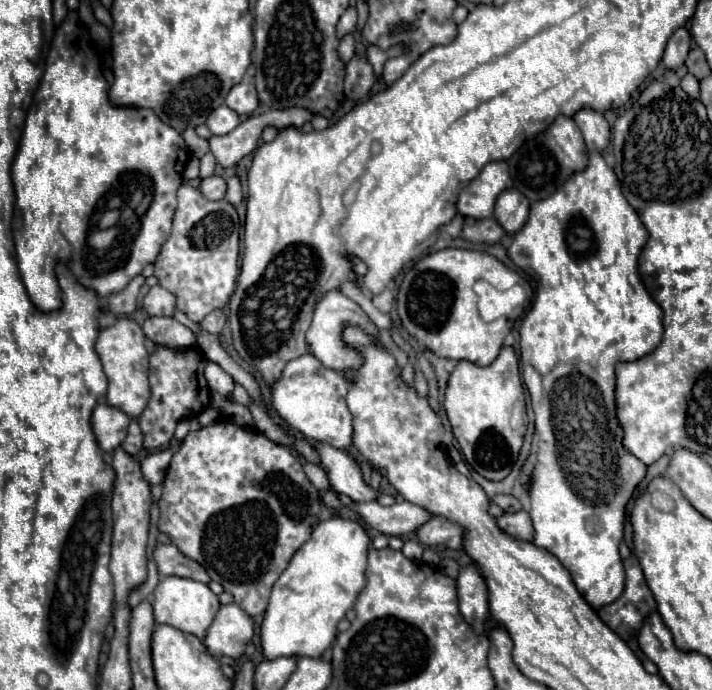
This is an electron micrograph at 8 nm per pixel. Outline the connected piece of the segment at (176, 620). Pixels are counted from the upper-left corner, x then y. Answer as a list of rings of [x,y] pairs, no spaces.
[[[165,576],[159,580],[153,592],[153,616],[159,624],[169,624],[181,632],[195,634],[197,638],[205,636],[215,612],[219,610],[219,598],[209,590],[207,584],[199,584],[197,580],[183,580],[179,576]]]

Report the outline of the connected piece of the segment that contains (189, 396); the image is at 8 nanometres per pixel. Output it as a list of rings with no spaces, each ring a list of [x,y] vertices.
[[[157,344],[155,350],[149,354],[151,398],[147,402],[147,408],[137,418],[139,428],[143,432],[143,446],[147,452],[165,450],[169,446],[169,440],[173,438],[177,422],[185,418],[193,418],[209,406],[211,394],[205,380],[207,362],[209,360],[199,352],[199,348],[177,350],[171,346]]]

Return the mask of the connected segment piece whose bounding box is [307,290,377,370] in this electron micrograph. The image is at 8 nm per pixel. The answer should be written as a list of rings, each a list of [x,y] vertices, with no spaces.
[[[331,290],[327,292],[315,306],[315,312],[313,312],[313,320],[311,320],[311,326],[307,330],[307,346],[309,346],[309,352],[325,366],[325,368],[331,368],[331,370],[345,370],[345,368],[359,368],[363,358],[347,348],[341,340],[341,332],[343,332],[343,326],[345,324],[357,324],[361,326],[367,334],[371,334],[373,338],[377,338],[377,328],[375,324],[365,316],[365,312],[359,308],[359,304],[355,304],[353,300],[349,300],[347,296],[343,296],[339,290]]]

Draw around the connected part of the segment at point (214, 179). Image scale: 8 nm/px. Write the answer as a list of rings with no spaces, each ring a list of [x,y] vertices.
[[[209,176],[209,178],[203,178],[197,186],[197,190],[207,198],[207,200],[223,200],[225,198],[225,192],[227,192],[227,184],[223,178],[219,176]]]

